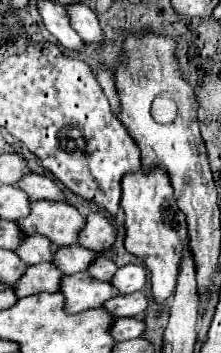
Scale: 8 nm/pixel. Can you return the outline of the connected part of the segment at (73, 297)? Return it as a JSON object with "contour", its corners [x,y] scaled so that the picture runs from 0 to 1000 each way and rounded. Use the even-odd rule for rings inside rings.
{"contour":[[[353,771],[281,788],[281,833],[299,839],[308,884],[380,884],[407,873],[452,873],[480,850],[543,833],[498,799],[452,799],[398,771]]]}

